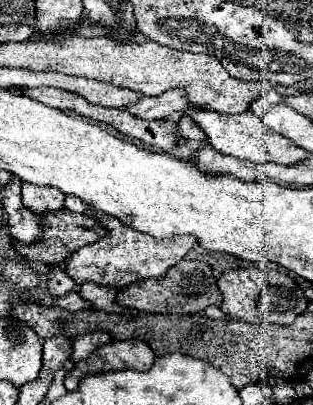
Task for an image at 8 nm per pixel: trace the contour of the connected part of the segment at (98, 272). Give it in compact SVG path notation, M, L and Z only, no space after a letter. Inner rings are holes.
M93 210L93 216L109 230L109 236L81 248L81 252L75 252L71 260L67 260L67 272L73 274L73 280L77 284L95 282L101 286L115 286L115 288L127 288L129 284L137 280L147 278L159 278L165 276L165 272L175 266L195 244L193 236L175 236L167 240L155 240L153 236L143 236L141 232L135 232L133 228L123 228L119 220L111 220L111 216L99 216L99 212Z

